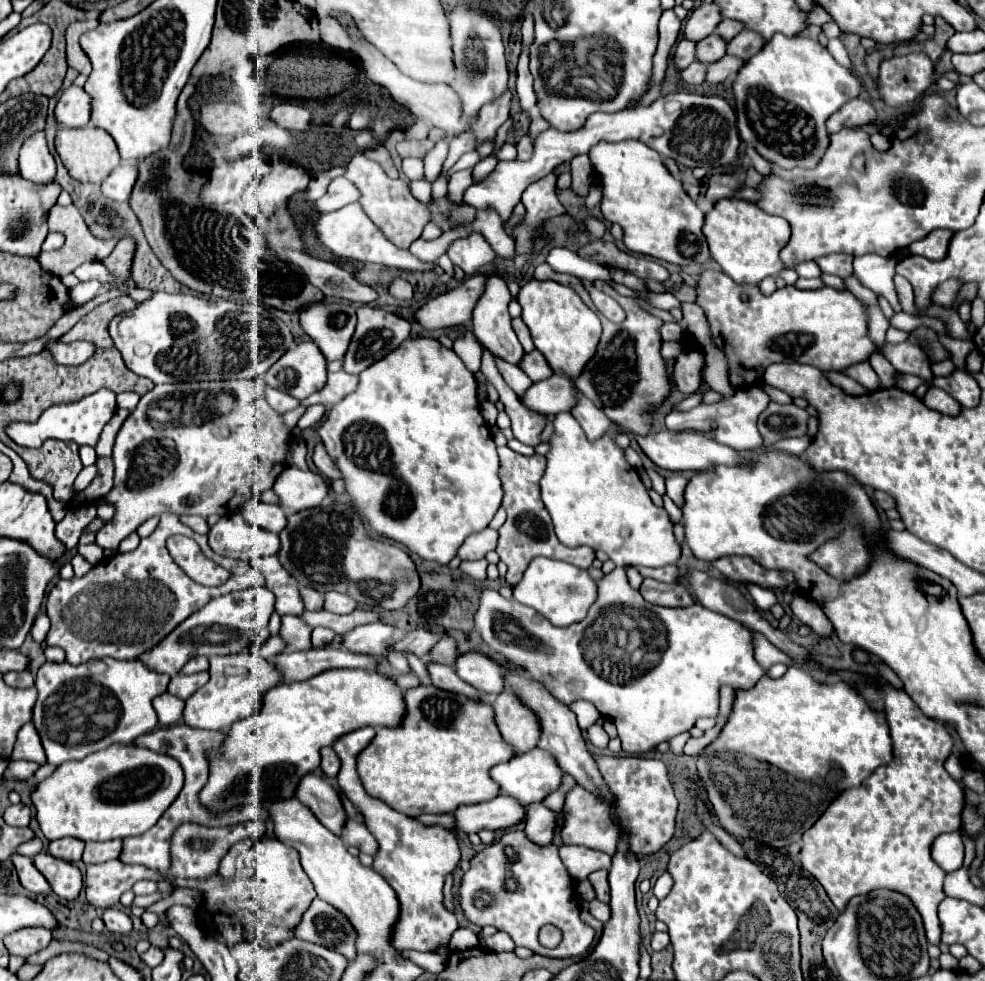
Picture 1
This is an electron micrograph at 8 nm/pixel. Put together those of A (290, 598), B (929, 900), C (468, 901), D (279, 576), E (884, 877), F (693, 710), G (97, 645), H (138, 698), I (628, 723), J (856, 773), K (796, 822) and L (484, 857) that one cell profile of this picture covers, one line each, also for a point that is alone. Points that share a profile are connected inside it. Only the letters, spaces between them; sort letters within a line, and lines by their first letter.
A D
B E
C L
F I
G
H
J K

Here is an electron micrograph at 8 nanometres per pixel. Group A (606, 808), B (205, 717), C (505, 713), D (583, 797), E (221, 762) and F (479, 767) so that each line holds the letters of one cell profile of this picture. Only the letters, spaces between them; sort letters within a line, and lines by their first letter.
A D
B
C
E
F

